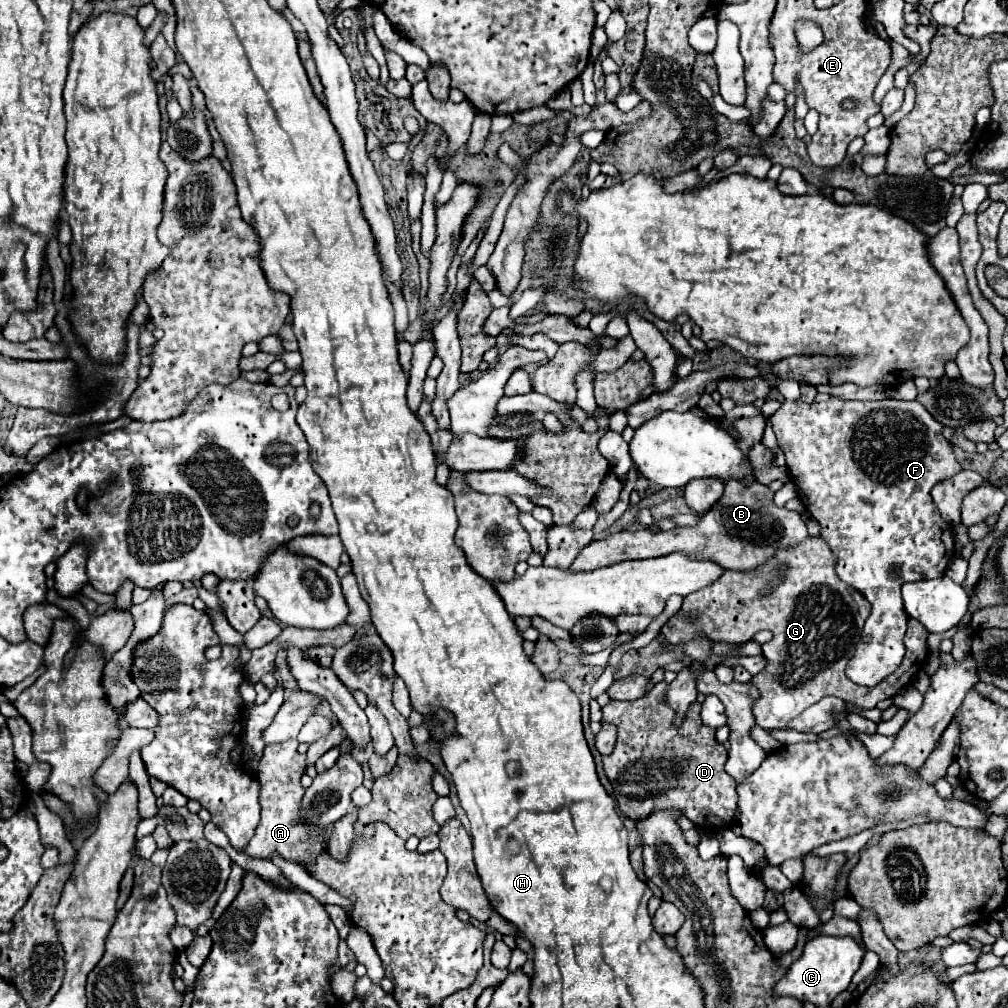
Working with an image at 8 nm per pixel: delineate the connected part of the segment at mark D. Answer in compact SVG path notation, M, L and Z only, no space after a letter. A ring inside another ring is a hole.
M659 682L647 696L635 702L609 702L603 720L617 726L615 750L603 758L605 774L613 786L619 810L633 822L645 820L651 812L675 808L705 834L737 824L737 792L725 772L727 748L715 740L715 730L701 724L699 702L687 712L681 728L673 726L675 711L665 703L667 682ZM671 776L675 782L671 786Z

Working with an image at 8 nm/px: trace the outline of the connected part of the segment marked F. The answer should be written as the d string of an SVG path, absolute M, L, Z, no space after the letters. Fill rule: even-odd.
M791 380L777 382L775 390L779 390L785 400L771 416L771 424L785 464L799 490L799 498L819 522L821 538L837 556L839 578L857 588L873 606L845 674L855 684L875 686L895 672L903 658L903 639L909 616L903 608L901 584L943 576L955 556L953 530L939 516L935 502L931 500L931 488L957 474L961 464L955 460L953 446L941 434L943 426L939 426L917 400L901 402L887 398L879 402L849 402L831 398L807 404L799 402L799 384ZM893 568L897 570L897 576L891 576Z

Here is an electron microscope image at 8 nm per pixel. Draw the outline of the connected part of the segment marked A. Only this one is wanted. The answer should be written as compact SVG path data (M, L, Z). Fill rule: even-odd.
M285 740L279 744L267 744L263 750L257 770L257 778L261 782L261 822L255 836L245 846L245 854L259 860L271 860L277 854L287 862L309 870L315 856L319 856L319 852L327 852L327 836L321 828L311 832L311 828L303 826L303 820L299 820L299 804L305 792L301 776L307 770L307 756L297 752L297 744L297 740Z

